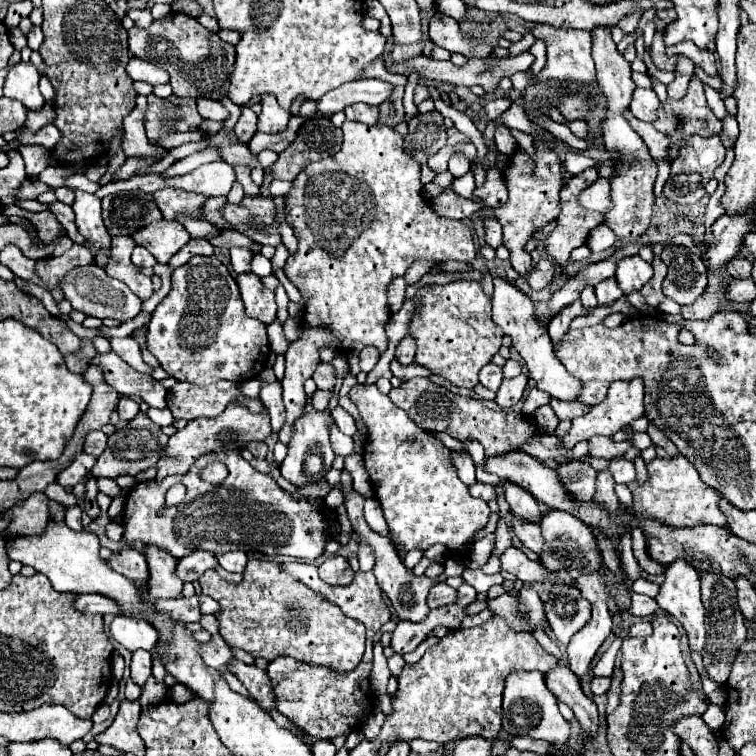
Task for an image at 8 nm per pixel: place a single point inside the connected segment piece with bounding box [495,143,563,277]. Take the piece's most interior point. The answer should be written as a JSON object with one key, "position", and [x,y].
{"position":[533,184]}

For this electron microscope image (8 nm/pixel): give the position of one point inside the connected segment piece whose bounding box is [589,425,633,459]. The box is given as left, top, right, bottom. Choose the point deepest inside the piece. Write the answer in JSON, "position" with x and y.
{"position":[605,447]}

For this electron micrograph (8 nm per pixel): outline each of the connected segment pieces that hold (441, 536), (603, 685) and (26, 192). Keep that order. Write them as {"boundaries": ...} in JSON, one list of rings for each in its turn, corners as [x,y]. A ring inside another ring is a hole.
{"boundaries":[[[[355,385],[351,401],[367,423],[369,437],[363,451],[365,469],[371,477],[373,493],[381,503],[389,537],[405,551],[429,549],[435,543],[447,547],[449,553],[467,561],[475,533],[489,521],[489,505],[473,499],[469,487],[461,483],[447,449],[433,433],[423,431],[375,385]]],[[[593,677],[591,679],[591,691],[595,695],[603,695],[609,691],[609,685],[611,685],[611,677]]],[[[25,179],[23,185],[21,185],[19,195],[21,195],[21,199],[35,199],[39,193],[45,193],[45,191],[49,191],[49,189],[51,189],[51,187],[45,185],[45,183],[41,183],[41,181]]]]}

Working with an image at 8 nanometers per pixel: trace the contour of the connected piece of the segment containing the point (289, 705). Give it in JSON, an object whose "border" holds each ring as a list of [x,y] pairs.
{"border":[[[277,657],[267,667],[267,675],[273,683],[273,693],[277,699],[277,711],[317,739],[335,739],[337,735],[343,735],[349,729],[359,727],[369,717],[369,673],[371,663],[359,663],[357,669],[339,675],[331,669],[319,669],[295,661],[293,657]]]}

